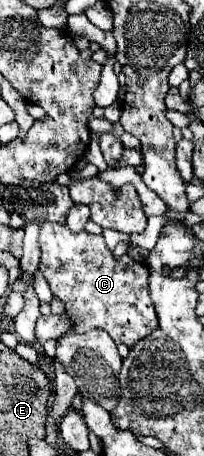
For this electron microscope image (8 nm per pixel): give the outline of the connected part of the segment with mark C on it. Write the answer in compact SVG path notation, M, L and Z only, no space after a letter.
M55 222L41 224L39 246L41 246L39 270L49 282L53 294L65 302L67 312L75 318L75 332L87 332L87 330L99 328L99 330L109 332L109 336L115 342L121 342L133 348L141 338L149 336L157 328L157 314L149 298L149 270L145 262L131 260L129 256L123 256L117 262L111 250L105 246L103 236L71 234L71 230L67 230L65 224L55 224Z

